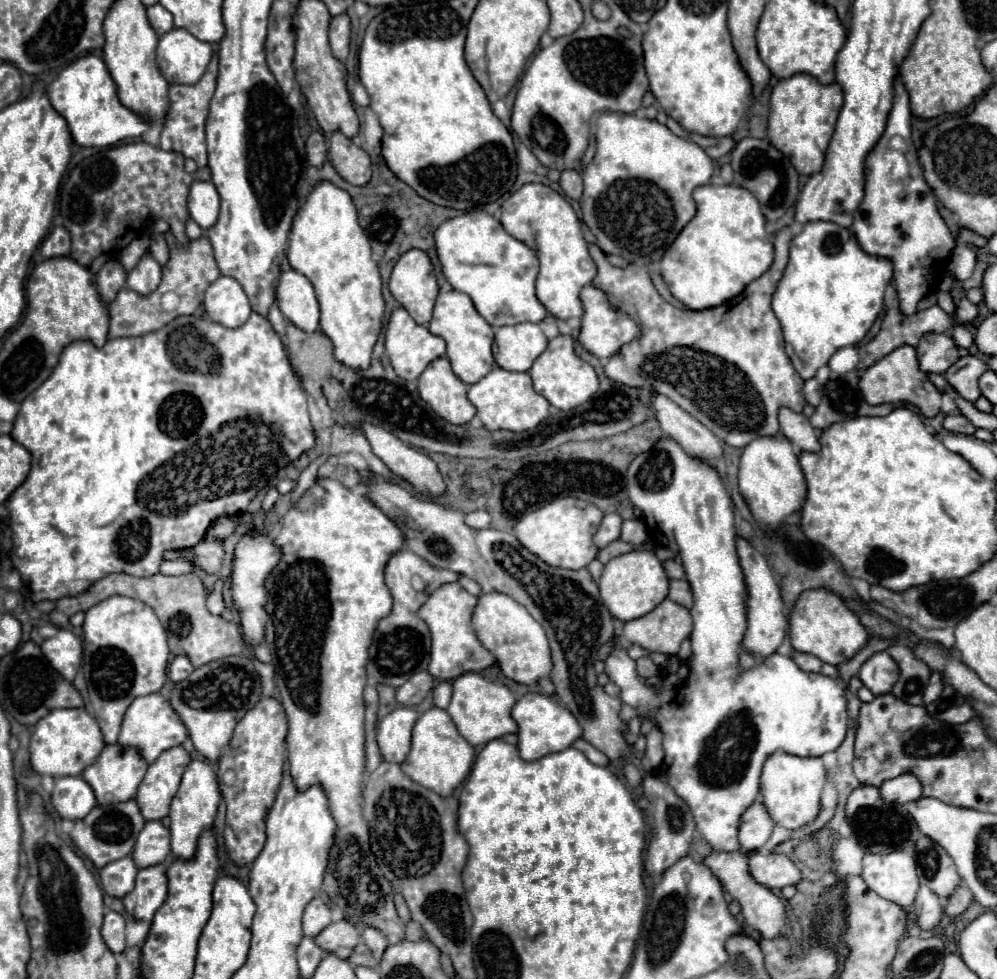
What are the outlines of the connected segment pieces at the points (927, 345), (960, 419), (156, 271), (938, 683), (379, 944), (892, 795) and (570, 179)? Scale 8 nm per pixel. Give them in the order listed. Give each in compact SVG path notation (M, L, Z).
M924 334L918 344L920 370L944 374L960 356L958 346L948 334Z
M948 414L944 418L944 428L948 432L956 432L956 434L974 434L974 426L968 418L964 418L962 414Z
M146 252L140 258L140 262L128 272L126 286L138 294L150 294L160 284L160 276L162 276L160 264L154 260L150 252Z
M934 674L934 678L930 680L930 684L928 684L928 688L924 690L924 704L930 704L932 700L936 700L936 698L940 696L940 692L942 692L942 688L944 688L944 684L942 684L942 680L940 680L940 676L938 676L938 674Z
M366 926L366 928L362 930L362 938L364 938L366 946L372 950L372 954L376 956L376 960L380 960L382 954L384 954L384 950L388 948L386 936L384 936L382 932L376 932L376 928L368 928L368 926Z
M906 772L892 780L886 780L880 786L880 796L888 804L906 804L906 802L918 800L922 796L922 784L920 784L920 780L916 780L914 774Z
M564 170L560 176L560 186L574 200L582 196L582 176L576 170Z

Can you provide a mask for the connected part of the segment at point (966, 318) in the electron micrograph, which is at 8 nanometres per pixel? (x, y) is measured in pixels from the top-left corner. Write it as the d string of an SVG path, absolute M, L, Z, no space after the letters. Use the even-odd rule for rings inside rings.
M962 298L962 300L958 302L958 306L956 306L954 320L956 320L958 324L968 324L968 322L972 322L976 316L978 316L978 306L972 304L968 298Z

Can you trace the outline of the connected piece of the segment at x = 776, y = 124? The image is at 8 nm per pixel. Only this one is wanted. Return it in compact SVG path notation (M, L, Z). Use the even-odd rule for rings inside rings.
M794 74L780 80L772 88L770 96L770 120L768 120L768 140L774 148L784 152L800 174L820 172L824 166L824 152L830 144L838 112L842 108L842 88L840 84L820 84L814 76Z

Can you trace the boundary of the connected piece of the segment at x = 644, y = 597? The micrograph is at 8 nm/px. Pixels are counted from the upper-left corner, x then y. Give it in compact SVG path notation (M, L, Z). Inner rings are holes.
M632 550L624 556L616 556L616 560L610 560L604 566L604 572L598 580L604 606L610 610L614 618L622 622L628 622L652 612L652 608L656 608L656 604L660 604L668 596L668 584L670 580L664 572L662 562L650 550Z

